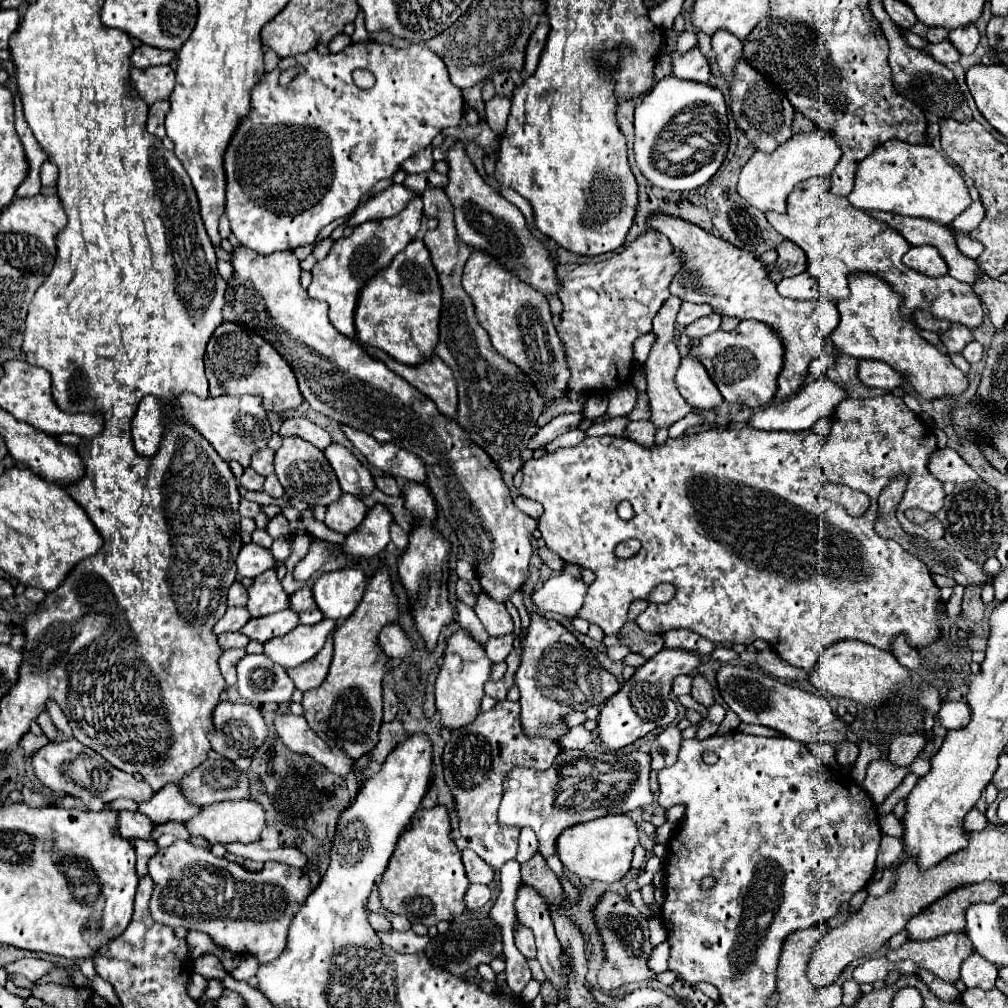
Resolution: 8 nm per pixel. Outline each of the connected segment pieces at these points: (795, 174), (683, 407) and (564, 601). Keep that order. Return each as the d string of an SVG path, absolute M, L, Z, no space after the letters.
M821 129L803 133L803 135L793 135L787 143L779 145L773 153L763 153L763 151L753 153L753 157L741 169L737 193L749 205L757 207L763 213L767 213L767 211L783 213L787 195L793 191L793 187L811 177L823 177L823 175L829 177L833 167L837 165L839 157L841 157L841 149L831 139L831 135L827 135Z
M669 297L663 303L663 307L659 309L659 313L655 315L653 331L657 335L657 341L651 347L649 359L643 363L645 381L647 381L647 395L649 395L649 421L655 425L655 429L669 429L673 423L677 423L679 419L683 419L687 413L693 411L693 407L689 407L681 399L681 393L675 387L675 373L677 373L679 363L681 363L681 355L677 351L677 341L673 337L675 317L679 313L679 305L681 305L681 301L677 297Z
M565 565L563 571L545 581L531 599L539 609L569 609L569 613L579 613L585 593L587 585L581 583L581 569L577 565Z

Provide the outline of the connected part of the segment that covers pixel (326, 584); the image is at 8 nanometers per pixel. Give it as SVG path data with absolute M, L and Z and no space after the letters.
M339 569L333 573L323 573L315 579L311 591L319 611L327 619L343 621L359 605L365 593L365 573L361 569Z

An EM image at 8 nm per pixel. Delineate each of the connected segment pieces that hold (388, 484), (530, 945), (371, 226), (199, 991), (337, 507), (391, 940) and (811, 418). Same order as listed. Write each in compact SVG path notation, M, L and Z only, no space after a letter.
M375 475L375 485L377 485L377 489L381 489L385 495L401 495L397 481L395 481L393 477L389 477L389 475L381 475L381 477Z
M519 925L515 929L515 945L517 949L525 955L525 957L535 957L535 939L533 939L533 931L525 925Z
M417 195L395 217L379 219L379 221L367 221L367 223L357 225L353 229L353 235L337 239L333 243L329 255L315 263L315 267L311 271L313 281L309 285L309 295L311 295L311 299L327 301L329 321L339 333L343 333L347 337L355 337L353 311L355 311L359 289L363 287L363 283L371 275L375 275L379 269L387 267L391 263L391 259L415 239L415 235L421 227L421 213L423 213L421 197Z
M193 973L191 975L191 981L189 981L189 985L187 985L187 993L191 995L191 999L195 999L195 1001L199 1001L199 997L205 993L205 989L207 989L207 979L203 977L203 975L197 975L197 973Z
M343 493L335 503L327 507L325 515L325 525L337 533L351 533L355 527L365 519L367 507L361 503L359 497L351 493Z
M391 931L391 933L379 933L379 939L393 947L397 953L419 953L425 949L425 945L429 943L429 937L419 937L413 931L407 933L399 933L399 931Z
M819 377L817 381L803 385L803 389L799 393L795 393L793 397L785 399L783 403L777 405L769 405L765 409L753 411L753 415L749 417L747 425L759 431L803 431L803 429L811 429L811 425L821 419L821 417L829 417L833 415L835 407L847 397L847 393L833 383L829 377Z

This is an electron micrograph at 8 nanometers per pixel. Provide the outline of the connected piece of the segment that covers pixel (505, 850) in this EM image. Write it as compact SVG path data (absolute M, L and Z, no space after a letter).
M497 701L497 705L491 711L481 713L475 723L451 731L443 753L443 769L445 781L457 801L457 815L461 817L461 837L455 841L457 847L475 851L495 869L505 861L515 859L519 829L503 827L497 821L501 783L507 771L513 771L515 767L549 769L559 751L559 743L551 743L551 739L529 739L521 725L519 703L511 701Z

